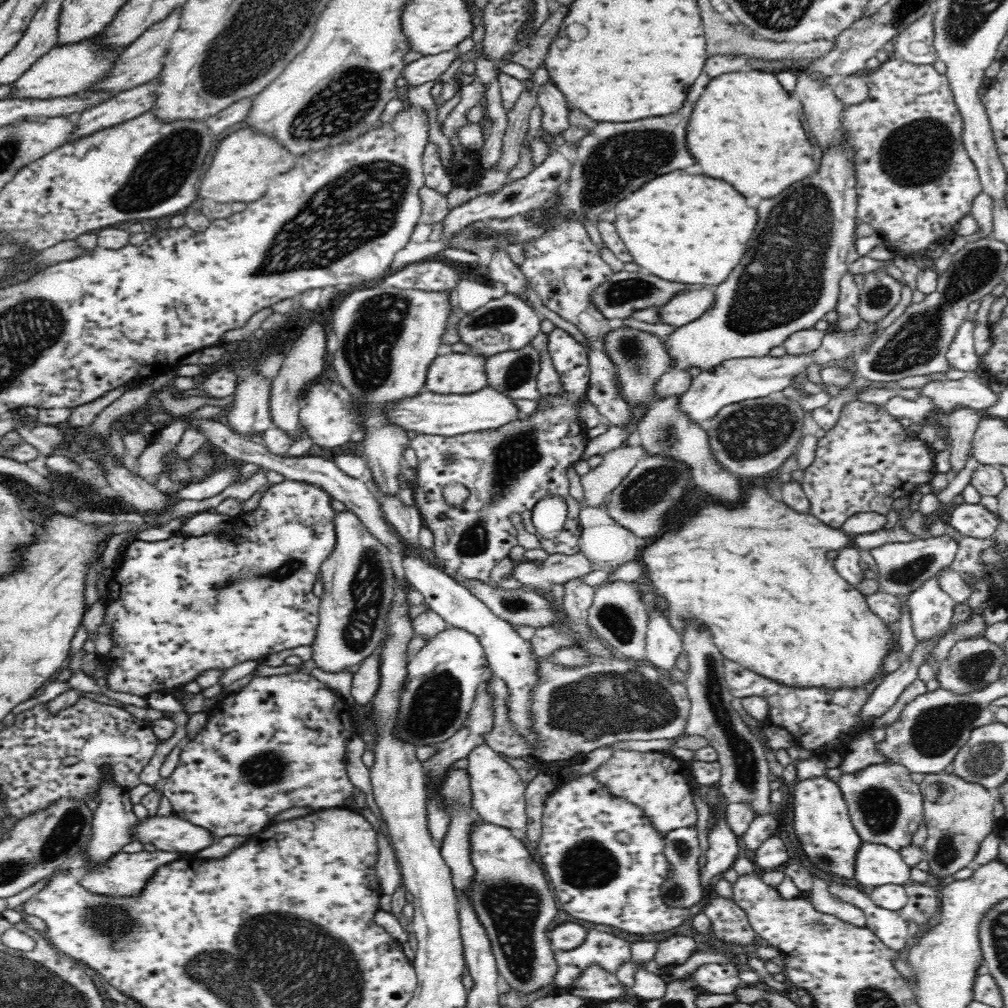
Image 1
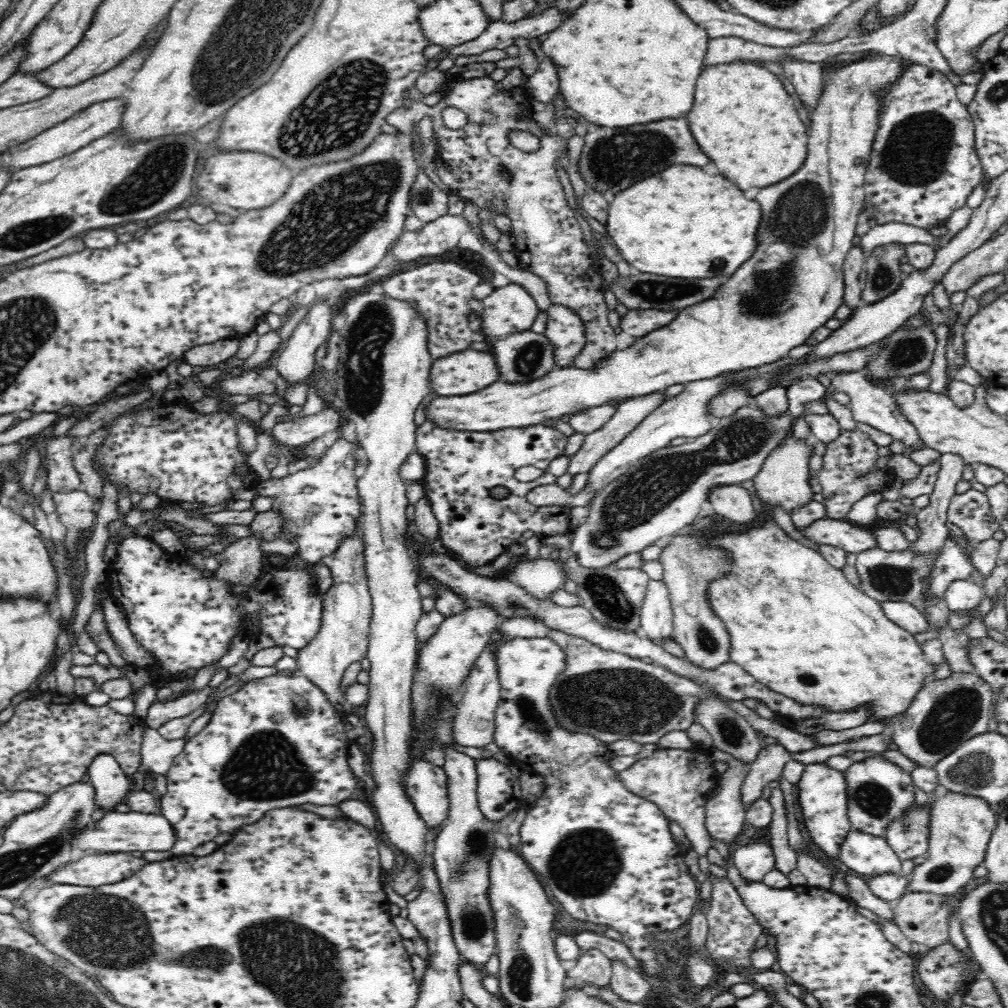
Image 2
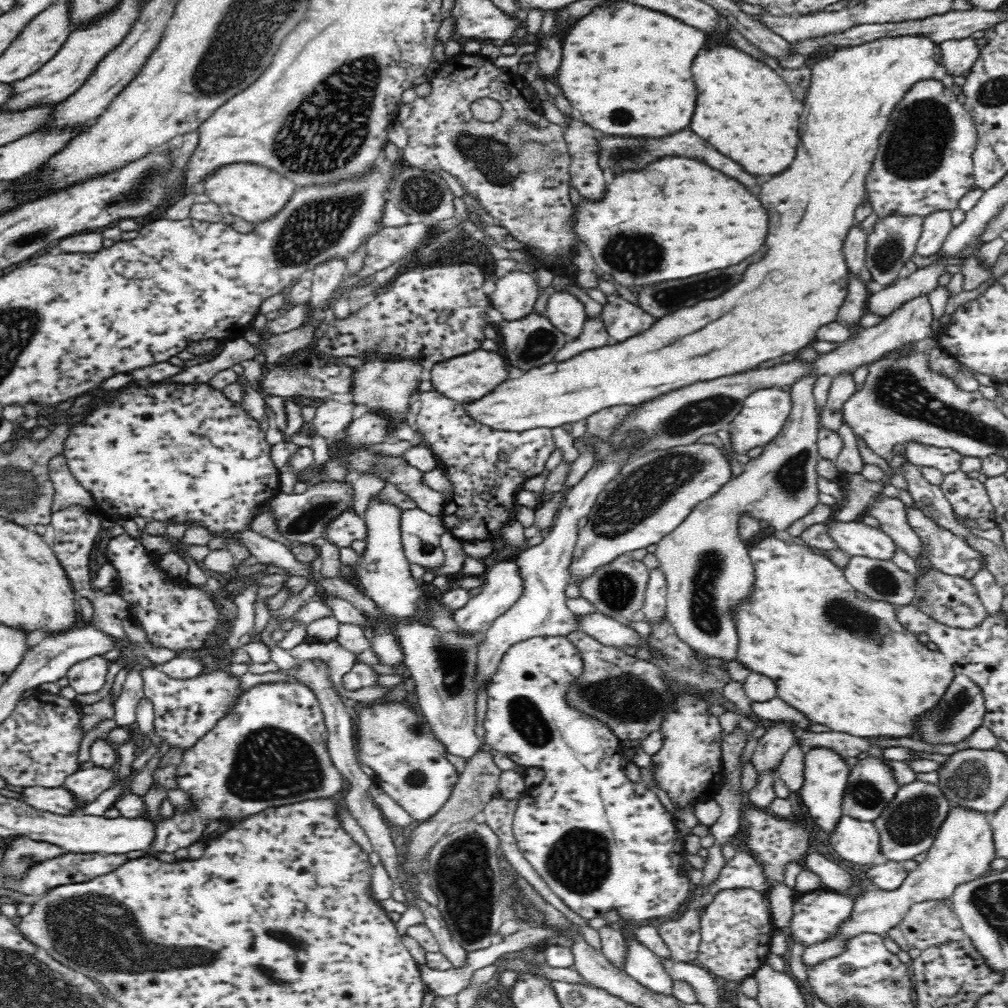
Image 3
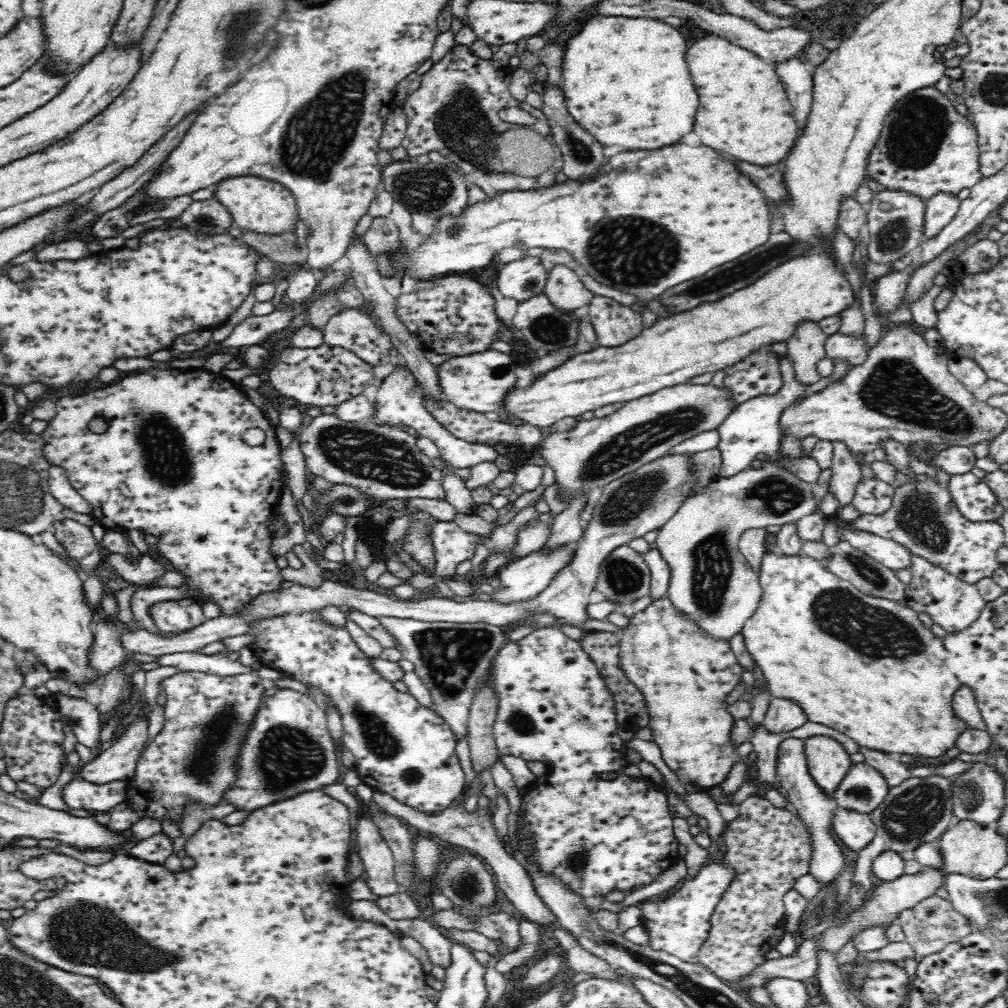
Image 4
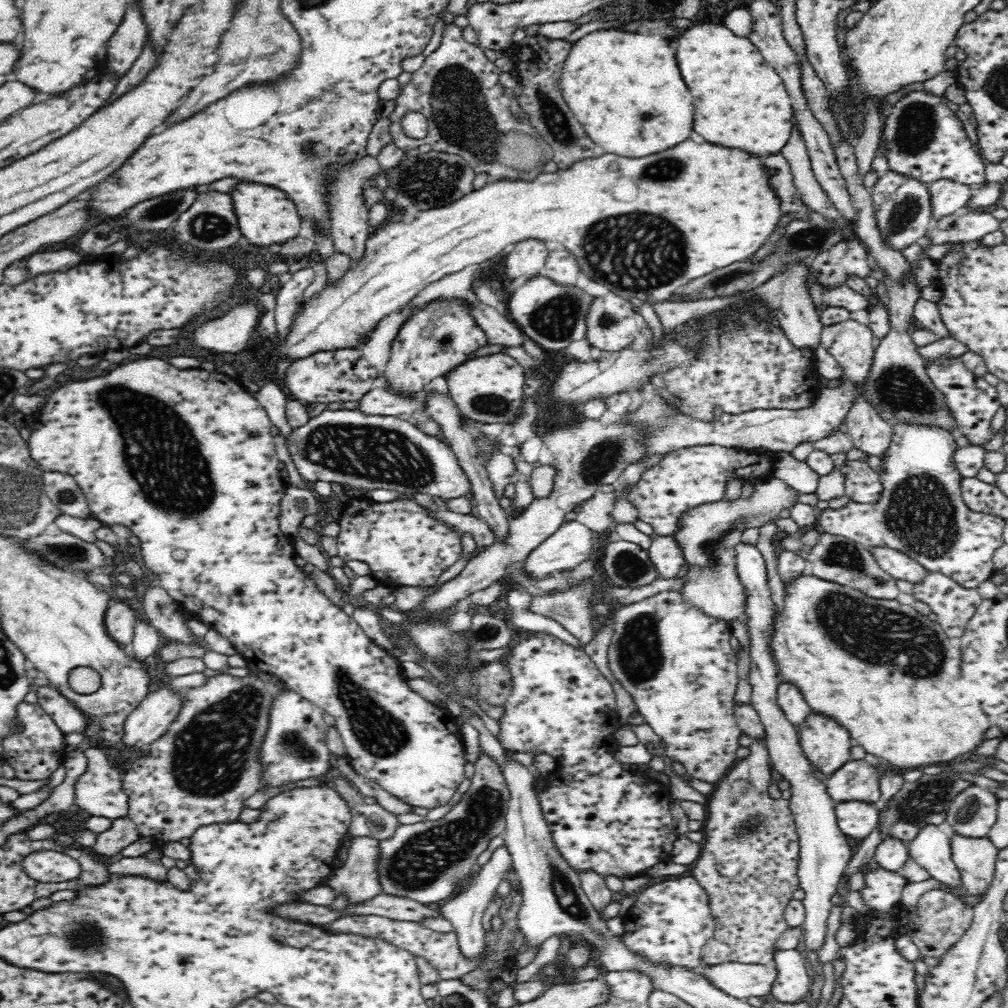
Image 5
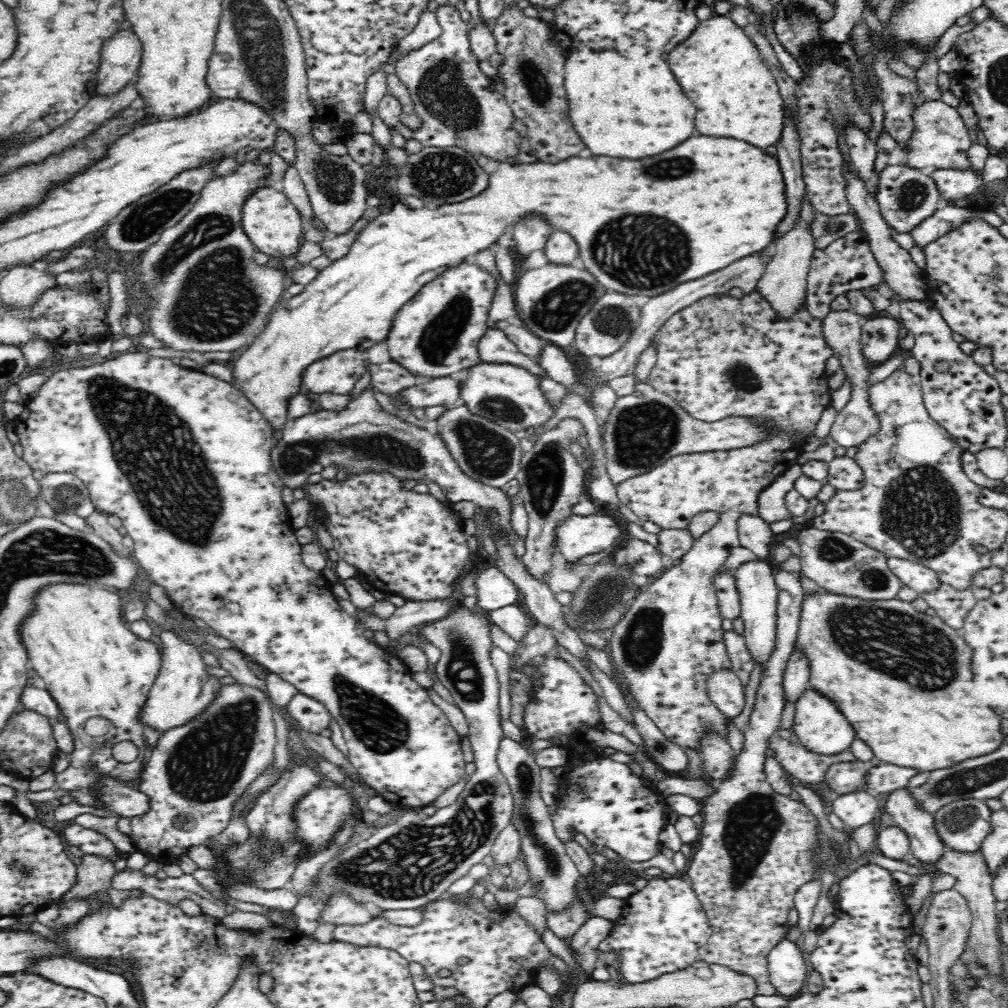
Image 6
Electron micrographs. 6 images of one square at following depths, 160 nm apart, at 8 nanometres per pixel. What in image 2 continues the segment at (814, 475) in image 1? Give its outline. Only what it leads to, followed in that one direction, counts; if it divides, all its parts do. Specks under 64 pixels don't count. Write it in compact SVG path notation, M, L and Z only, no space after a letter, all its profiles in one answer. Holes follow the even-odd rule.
M841 428L840 434L832 442L825 443L820 447L822 466L817 470L816 479L822 487L823 500L821 502L826 507L826 519L844 521L848 512L861 498L869 494L881 493L887 487L892 488L892 484L898 476L887 466L878 467L878 458L883 455L878 453L879 448L880 446L872 441L868 433L858 428L853 430Z

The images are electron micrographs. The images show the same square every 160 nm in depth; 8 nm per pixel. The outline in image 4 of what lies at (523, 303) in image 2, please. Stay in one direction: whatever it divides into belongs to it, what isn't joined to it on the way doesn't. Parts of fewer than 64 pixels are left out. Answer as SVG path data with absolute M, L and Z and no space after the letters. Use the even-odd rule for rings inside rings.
M530 251L525 258L500 266L498 288L504 296L518 302L544 292L547 282L546 268L538 251Z

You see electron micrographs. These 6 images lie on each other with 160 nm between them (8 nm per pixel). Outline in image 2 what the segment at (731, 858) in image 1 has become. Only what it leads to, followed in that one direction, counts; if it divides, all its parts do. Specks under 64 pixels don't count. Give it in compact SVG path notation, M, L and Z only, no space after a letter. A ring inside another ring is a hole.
M724 754L728 770L721 774L722 788L706 802L705 826L710 840L724 843L730 850L742 832L745 809L742 804L741 787L751 770L734 758Z

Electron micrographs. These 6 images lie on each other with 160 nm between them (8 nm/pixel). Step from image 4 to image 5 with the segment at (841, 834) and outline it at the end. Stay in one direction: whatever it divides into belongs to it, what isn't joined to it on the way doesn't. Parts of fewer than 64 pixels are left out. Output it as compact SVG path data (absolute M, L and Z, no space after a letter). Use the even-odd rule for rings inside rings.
M847 800L834 806L837 824L849 839L862 840L870 834L880 821L873 803L861 800Z

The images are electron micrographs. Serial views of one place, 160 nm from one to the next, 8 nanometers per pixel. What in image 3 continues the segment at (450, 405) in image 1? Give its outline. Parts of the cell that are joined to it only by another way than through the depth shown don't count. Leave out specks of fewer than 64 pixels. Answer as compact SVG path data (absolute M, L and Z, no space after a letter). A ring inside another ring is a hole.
M898 33L885 34L875 39L864 41L862 44L848 45L837 49L834 54L830 54L824 60L818 60L810 63L812 76L810 76L810 87L807 89L807 95L802 101L803 112L799 116L798 134L799 139L796 143L796 156L792 159L792 164L776 174L772 180L768 180L762 186L762 194L760 200L766 206L768 214L770 214L770 232L768 232L768 254L766 258L762 258L760 262L756 262L754 266L750 266L746 270L746 276L740 284L736 284L732 290L728 290L726 294L718 296L716 300L704 300L698 302L696 306L690 308L682 308L678 312L672 312L667 316L657 319L653 326L643 334L627 339L625 342L614 344L614 346L604 346L602 348L594 348L594 350L586 350L580 352L576 356L565 360L553 360L539 367L530 368L524 371L522 376L506 380L500 384L491 395L484 396L484 399L478 400L476 403L464 405L474 419L495 428L496 430L523 431L529 428L558 428L567 422L578 422L579 420L590 417L593 413L599 412L604 408L610 408L618 405L638 405L646 400L650 400L659 394L664 394L675 388L682 388L692 383L697 383L703 380L714 380L718 377L726 375L735 375L738 372L748 371L761 363L769 360L779 361L780 357L786 353L797 351L804 348L806 344L810 344L815 340L819 329L827 322L836 321L842 304L845 302L845 297L848 293L848 272L846 259L843 253L843 242L845 241L846 233L852 226L854 220L854 211L856 207L867 200L865 190L866 179L870 172L873 160L879 148L879 138L886 130L890 116L896 108L896 105L904 98L904 95L911 90L915 84L922 80L940 80L942 81L947 75L944 66L936 62L935 56L938 55L938 41L932 40L927 33Z

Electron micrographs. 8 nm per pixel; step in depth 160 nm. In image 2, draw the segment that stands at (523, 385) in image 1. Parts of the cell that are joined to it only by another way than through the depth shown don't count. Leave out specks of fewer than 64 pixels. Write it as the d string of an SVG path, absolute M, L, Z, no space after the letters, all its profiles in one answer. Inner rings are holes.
M531 330L510 334L490 346L499 368L500 381L508 384L526 384L555 368L553 348L547 337Z

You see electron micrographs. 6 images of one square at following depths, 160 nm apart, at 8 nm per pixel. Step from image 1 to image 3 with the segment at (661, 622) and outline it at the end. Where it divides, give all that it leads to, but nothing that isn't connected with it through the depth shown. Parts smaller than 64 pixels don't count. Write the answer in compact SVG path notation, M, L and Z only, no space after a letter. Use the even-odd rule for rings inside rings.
M650 568L649 581L645 594L642 612L646 622L659 621L666 615L667 607L667 580L664 571L659 568Z

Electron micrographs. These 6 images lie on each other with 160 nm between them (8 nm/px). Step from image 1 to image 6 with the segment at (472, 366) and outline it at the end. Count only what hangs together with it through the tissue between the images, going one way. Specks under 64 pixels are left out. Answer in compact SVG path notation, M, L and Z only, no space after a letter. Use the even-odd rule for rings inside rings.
M481 362L461 375L463 377L460 397L464 399L465 405L471 412L484 416L504 428L514 432L530 428L538 430L538 426L546 424L555 413L540 386L540 380L519 366Z

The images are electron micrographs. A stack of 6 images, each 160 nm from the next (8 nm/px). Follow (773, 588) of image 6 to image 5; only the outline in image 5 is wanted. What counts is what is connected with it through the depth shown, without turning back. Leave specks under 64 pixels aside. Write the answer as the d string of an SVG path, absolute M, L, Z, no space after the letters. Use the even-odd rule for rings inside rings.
M738 544L735 547L735 575L743 594L743 613L748 627L748 656L750 656L750 672L748 680L751 684L750 704L759 716L764 727L765 741L771 766L775 775L789 781L791 797L789 799L795 817L795 826L799 836L799 867L798 876L802 891L805 893L804 928L805 947L817 951L822 944L826 930L826 921L833 904L830 899L837 894L838 886L843 878L844 870L853 858L850 839L837 824L834 813L833 798L828 795L823 782L814 777L810 761L804 755L797 733L797 725L788 720L782 707L778 705L777 688L782 682L778 673L778 663L774 657L772 640L776 636L777 606L772 600L772 590L768 586L768 566L757 547Z

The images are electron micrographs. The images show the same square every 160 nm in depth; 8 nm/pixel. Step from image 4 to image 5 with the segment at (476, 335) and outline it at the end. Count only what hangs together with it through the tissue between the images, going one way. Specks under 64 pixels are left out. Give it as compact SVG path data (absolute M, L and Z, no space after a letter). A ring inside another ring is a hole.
M476 302L472 308L472 315L475 316L480 328L487 335L488 344L522 348L522 345L529 340L529 337L518 328L514 320L511 320L509 316L498 313L495 308L482 302Z

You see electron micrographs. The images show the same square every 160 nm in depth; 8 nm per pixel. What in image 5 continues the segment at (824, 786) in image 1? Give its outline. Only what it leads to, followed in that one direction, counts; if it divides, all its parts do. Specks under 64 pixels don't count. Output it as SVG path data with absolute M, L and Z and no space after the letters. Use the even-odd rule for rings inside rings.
M811 710L804 717L804 720L797 725L797 733L800 747L806 758L827 776L830 776L832 772L836 772L837 768L849 762L850 749L855 743L850 731L834 717Z

